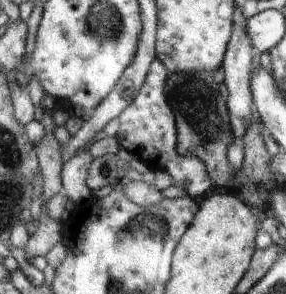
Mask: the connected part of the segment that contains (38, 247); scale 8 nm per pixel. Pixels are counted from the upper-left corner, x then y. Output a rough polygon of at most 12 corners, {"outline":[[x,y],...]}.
{"outline":[[40,218],[24,247],[44,256],[61,240],[61,223]]}

